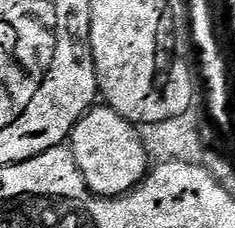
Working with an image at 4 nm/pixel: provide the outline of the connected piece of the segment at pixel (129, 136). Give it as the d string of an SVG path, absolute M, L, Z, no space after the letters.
M107 105L93 106L91 111L87 111L81 117L70 136L70 150L86 181L88 190L94 192L95 195L103 195L105 199L115 199L127 195L147 177L150 170L150 158L140 139L137 124L124 119L113 107Z

